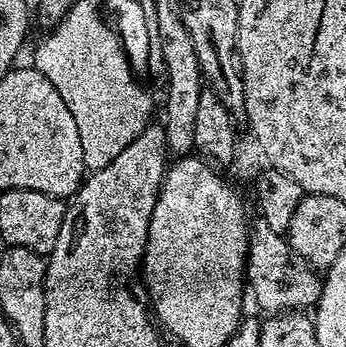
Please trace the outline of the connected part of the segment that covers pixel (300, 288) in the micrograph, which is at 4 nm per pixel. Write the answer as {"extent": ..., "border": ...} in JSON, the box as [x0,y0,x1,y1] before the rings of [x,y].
{"extent":[245,216,323,315],"border":[[[262,216],[253,218],[249,224],[245,280],[251,299],[253,297],[255,305],[264,315],[311,308],[319,302],[323,291],[323,282],[317,270],[298,257],[287,238],[272,230]]]}

